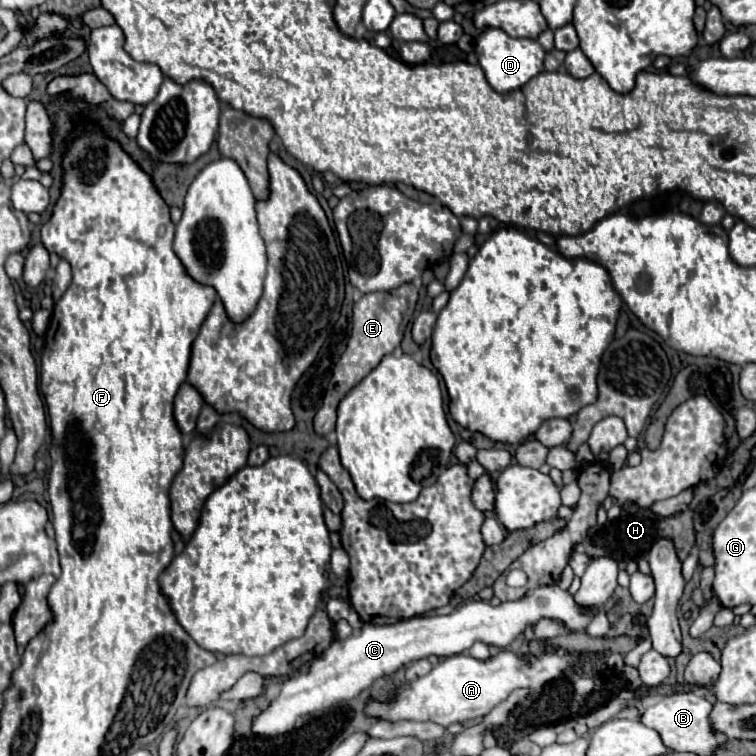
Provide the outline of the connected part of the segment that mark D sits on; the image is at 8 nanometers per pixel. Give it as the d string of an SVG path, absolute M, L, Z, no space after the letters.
M486 28L478 38L476 38L476 54L480 60L480 66L486 74L488 84L496 92L512 92L524 86L530 78L540 74L544 70L544 48L540 46L538 40L532 38L512 38L504 30L498 28Z

